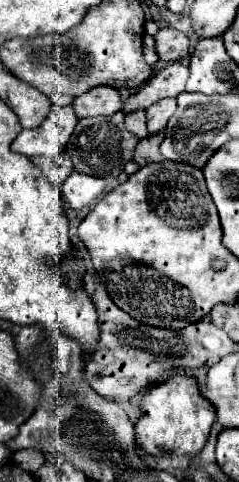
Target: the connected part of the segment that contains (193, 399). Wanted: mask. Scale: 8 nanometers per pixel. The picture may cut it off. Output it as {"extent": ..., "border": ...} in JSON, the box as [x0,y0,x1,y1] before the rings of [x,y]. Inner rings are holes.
{"extent":[135,374,215,456],"border":[[[175,374],[155,384],[143,394],[141,400],[141,418],[135,422],[137,444],[147,454],[161,454],[165,450],[181,450],[195,456],[203,450],[211,424],[215,422],[215,408],[201,394],[199,382],[195,376]]]}

